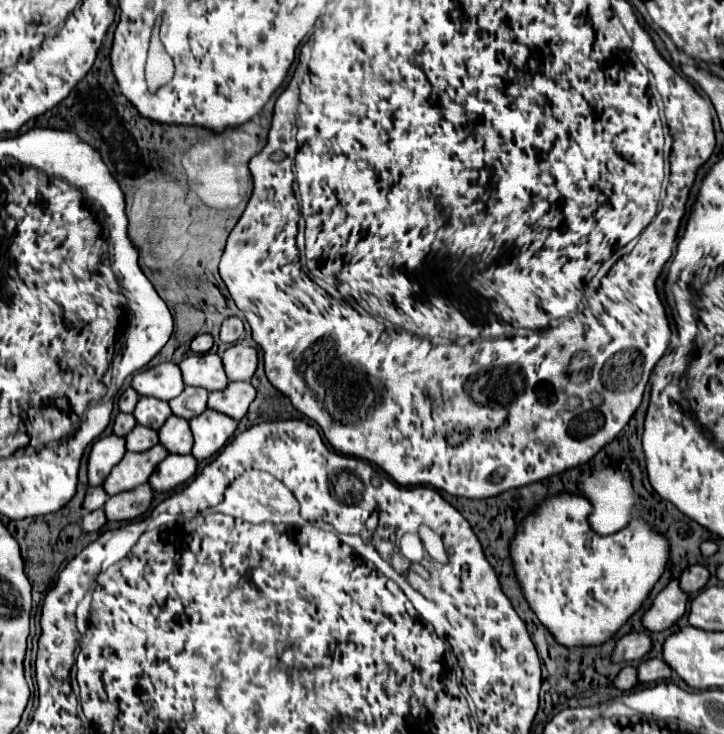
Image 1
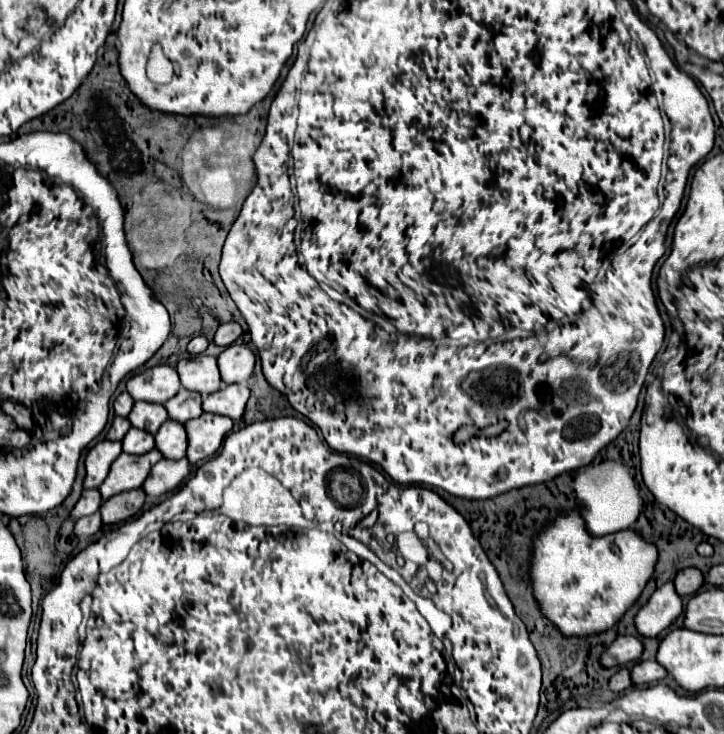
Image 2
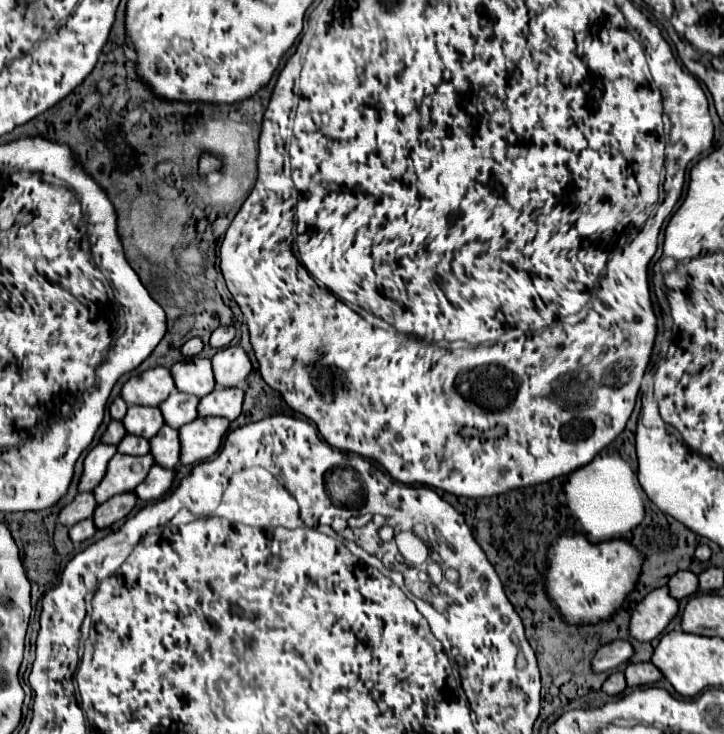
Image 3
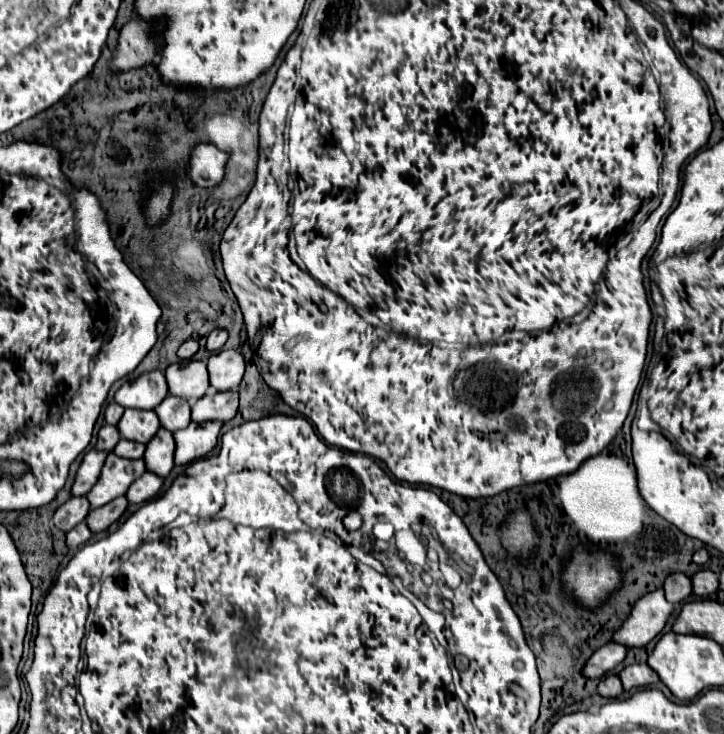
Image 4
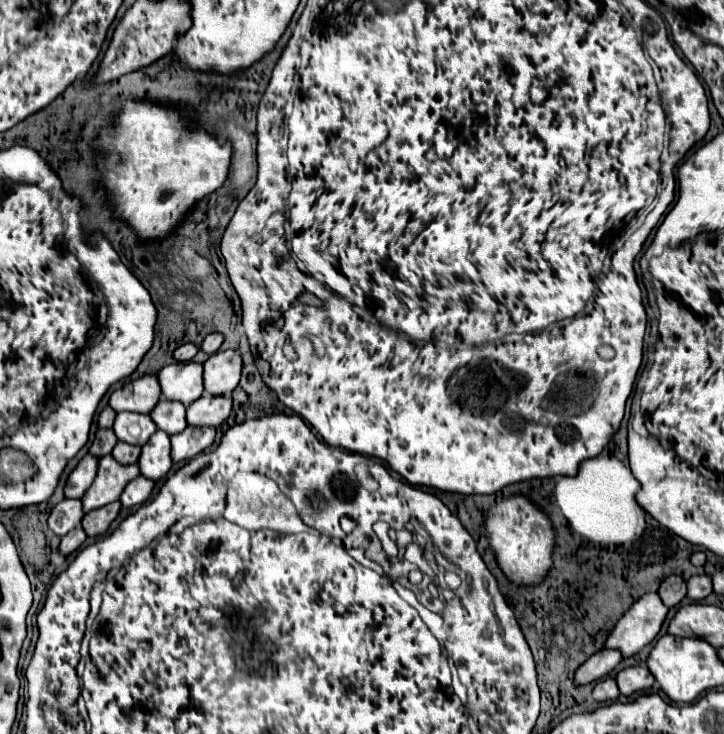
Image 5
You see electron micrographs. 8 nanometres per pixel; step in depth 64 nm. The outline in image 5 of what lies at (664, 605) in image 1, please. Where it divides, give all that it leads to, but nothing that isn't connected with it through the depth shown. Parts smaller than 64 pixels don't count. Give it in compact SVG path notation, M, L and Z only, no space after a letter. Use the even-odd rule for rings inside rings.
M658 592L644 594L644 598L634 602L634 608L620 618L616 628L606 640L608 648L618 648L624 658L638 654L646 644L650 644L666 620L668 608L664 608Z

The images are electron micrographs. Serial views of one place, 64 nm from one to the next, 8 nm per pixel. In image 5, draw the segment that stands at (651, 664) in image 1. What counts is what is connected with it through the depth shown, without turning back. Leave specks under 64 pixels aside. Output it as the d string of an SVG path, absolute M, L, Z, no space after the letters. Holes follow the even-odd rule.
M630 666L630 668L624 668L618 672L616 682L618 682L620 692L624 696L630 696L632 692L650 688L654 684L654 676L646 666Z

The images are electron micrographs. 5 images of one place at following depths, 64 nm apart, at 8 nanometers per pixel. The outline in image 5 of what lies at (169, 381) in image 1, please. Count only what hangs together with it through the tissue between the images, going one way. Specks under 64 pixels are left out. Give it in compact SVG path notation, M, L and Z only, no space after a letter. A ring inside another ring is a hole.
M154 374L142 376L132 384L130 382L124 384L116 392L112 392L108 400L108 404L116 412L128 410L128 412L140 412L140 414L152 412L156 402L160 402L160 382Z

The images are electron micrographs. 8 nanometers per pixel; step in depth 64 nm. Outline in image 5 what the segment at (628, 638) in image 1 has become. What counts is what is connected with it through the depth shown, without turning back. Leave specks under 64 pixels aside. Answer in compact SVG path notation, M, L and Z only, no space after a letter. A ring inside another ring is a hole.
M602 648L596 654L592 654L592 658L588 658L588 662L584 662L578 670L576 670L576 684L588 684L594 680L602 680L606 674L610 674L622 660L620 650L610 650L610 648Z

